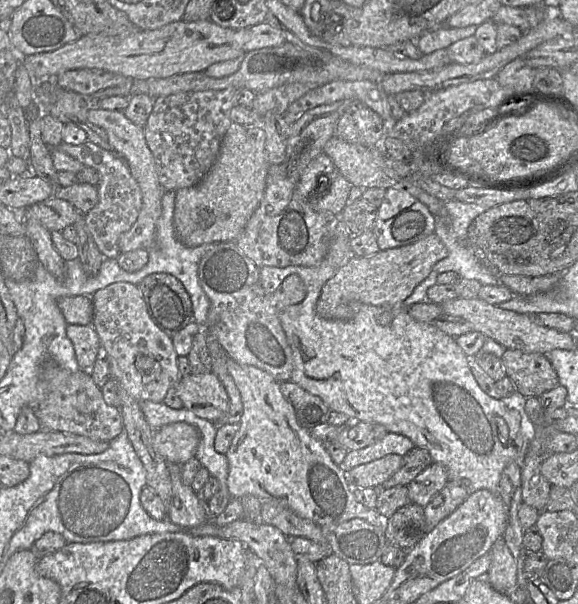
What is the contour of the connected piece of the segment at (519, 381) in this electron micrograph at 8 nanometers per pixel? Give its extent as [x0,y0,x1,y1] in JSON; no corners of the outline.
[501,349,559,398]

